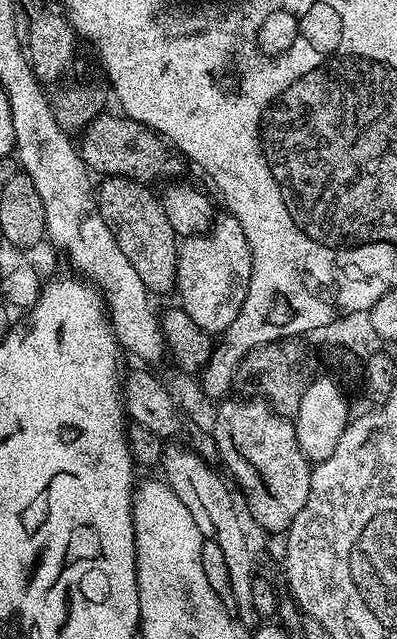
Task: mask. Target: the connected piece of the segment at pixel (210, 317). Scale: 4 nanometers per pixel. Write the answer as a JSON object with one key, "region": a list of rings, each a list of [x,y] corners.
{"region":[[[224,211],[214,221],[214,227],[196,237],[186,237],[179,242],[176,254],[175,296],[180,296],[179,308],[194,319],[203,333],[219,335],[242,311],[242,303],[250,287],[252,252],[246,235],[232,214]]]}

